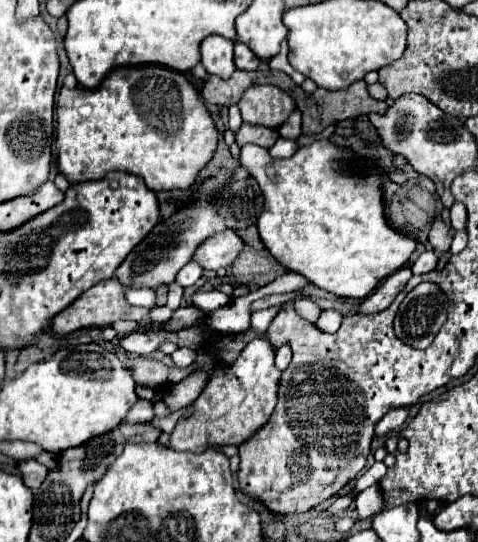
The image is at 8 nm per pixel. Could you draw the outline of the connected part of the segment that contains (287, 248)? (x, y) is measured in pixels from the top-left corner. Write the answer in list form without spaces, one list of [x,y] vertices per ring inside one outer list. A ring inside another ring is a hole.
[[[326,139],[300,147],[288,159],[274,159],[270,157],[268,149],[254,143],[242,145],[242,163],[250,169],[250,175],[258,181],[264,195],[264,209],[258,219],[258,231],[272,257],[282,267],[304,275],[310,283],[328,293],[334,293],[338,297],[362,299],[372,293],[384,277],[392,275],[408,261],[416,247],[416,241],[412,237],[400,235],[386,223],[380,179],[374,175],[352,175],[340,165],[340,159],[348,159],[348,153],[340,151]]]

